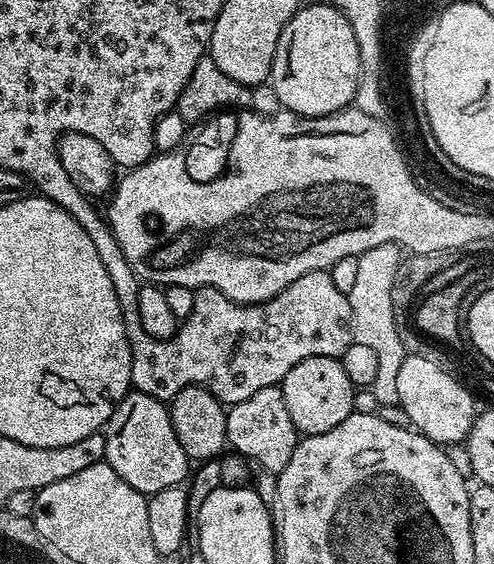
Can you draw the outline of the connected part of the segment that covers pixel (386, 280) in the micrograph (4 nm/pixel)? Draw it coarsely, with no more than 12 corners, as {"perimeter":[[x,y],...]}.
{"perimeter":[[396,243],[357,256],[349,294],[353,341],[375,349],[371,394],[398,406],[406,353],[395,329],[391,285]]}

